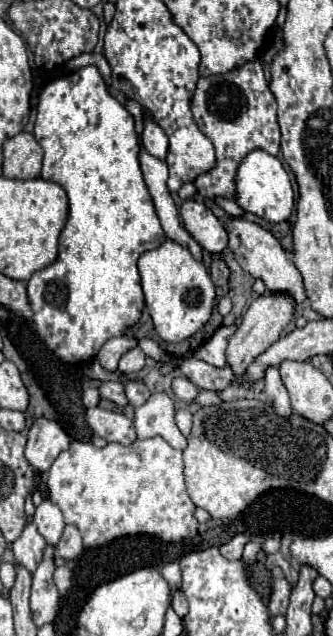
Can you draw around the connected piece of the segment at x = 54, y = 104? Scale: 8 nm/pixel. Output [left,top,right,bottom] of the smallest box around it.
[28,65,166,365]

